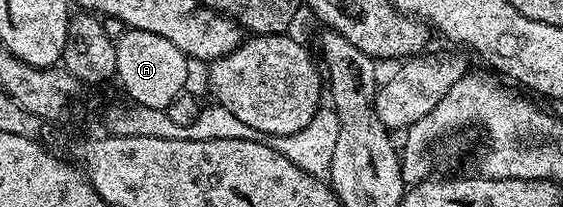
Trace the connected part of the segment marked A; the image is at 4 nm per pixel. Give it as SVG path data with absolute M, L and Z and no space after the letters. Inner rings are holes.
M154 33L137 34L138 41L121 41L116 44L116 81L126 88L131 102L144 107L169 110L170 100L186 85L186 72L191 62L185 53L174 45L158 45Z

